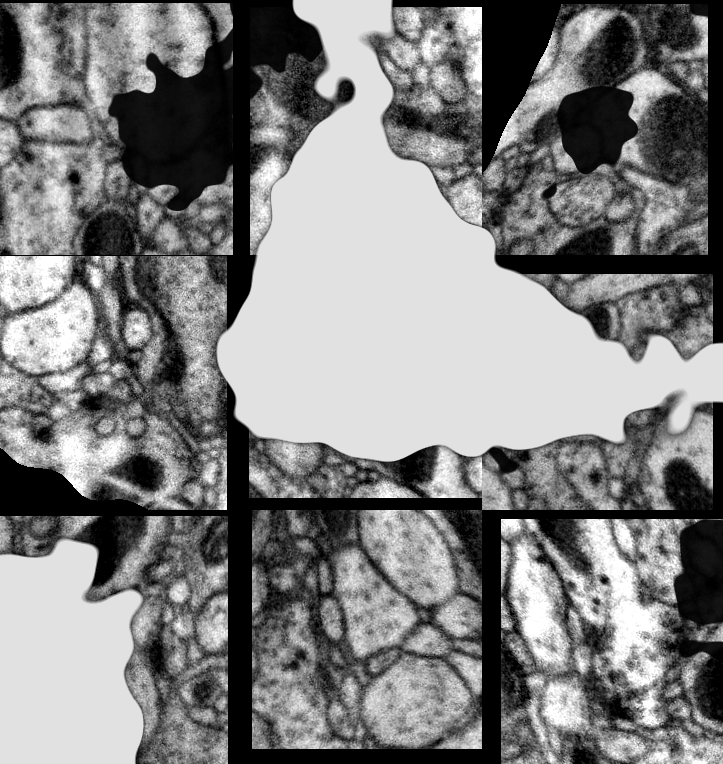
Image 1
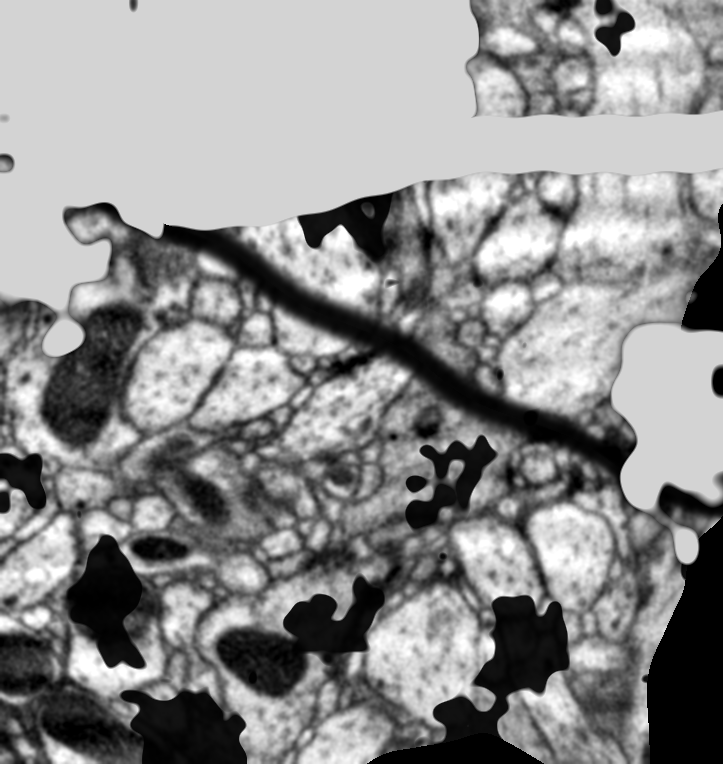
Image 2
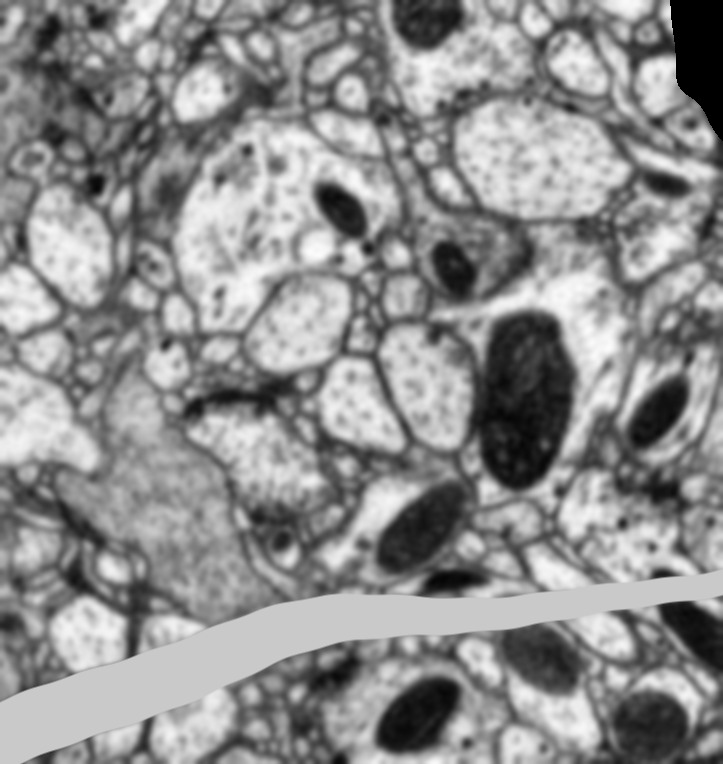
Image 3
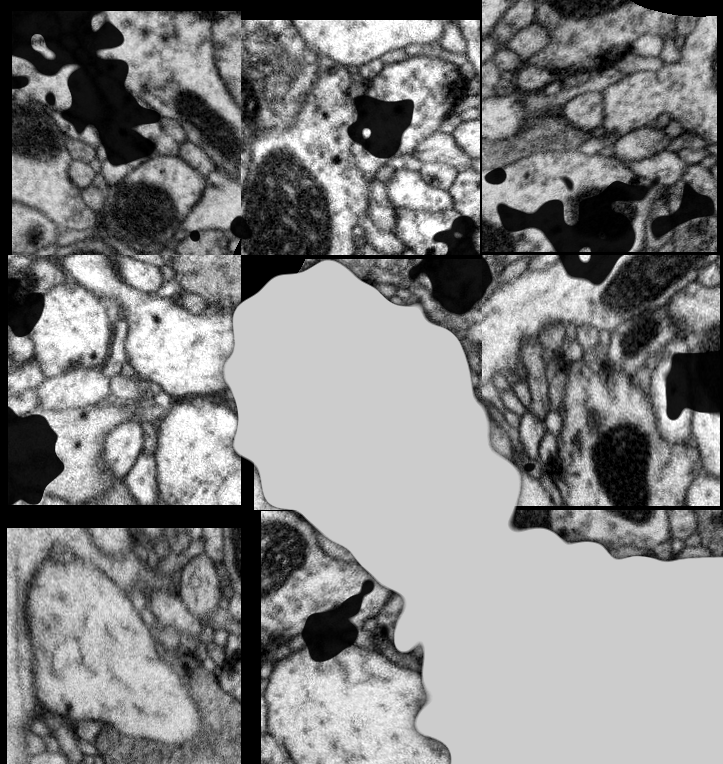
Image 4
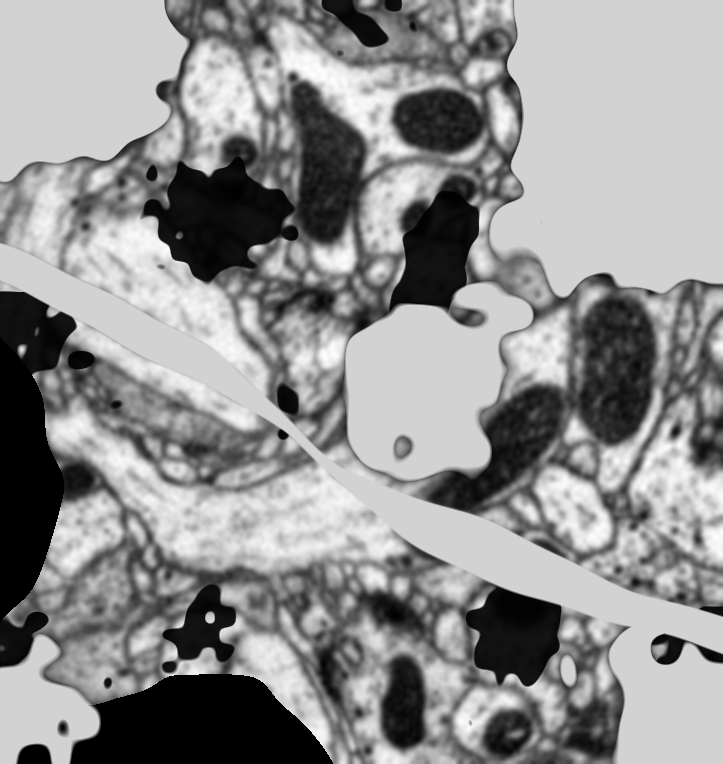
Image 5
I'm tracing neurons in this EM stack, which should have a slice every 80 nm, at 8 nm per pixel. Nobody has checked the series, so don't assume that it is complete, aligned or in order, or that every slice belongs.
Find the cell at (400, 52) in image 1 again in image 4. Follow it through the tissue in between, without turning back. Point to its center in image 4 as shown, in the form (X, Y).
(214, 541)

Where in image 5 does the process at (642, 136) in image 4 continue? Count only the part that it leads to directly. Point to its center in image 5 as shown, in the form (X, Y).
(479, 74)

